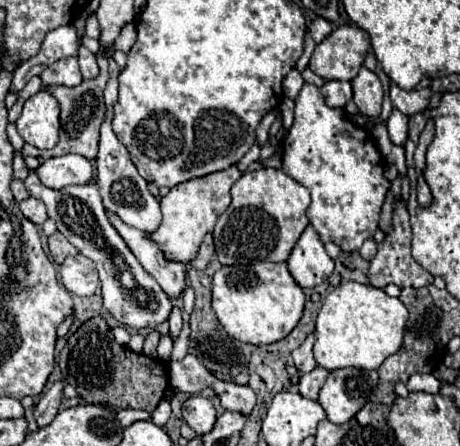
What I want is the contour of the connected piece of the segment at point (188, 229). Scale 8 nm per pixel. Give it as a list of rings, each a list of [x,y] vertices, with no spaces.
[[[231,166],[221,172],[213,172],[201,178],[193,178],[187,182],[181,182],[179,186],[173,186],[165,198],[161,198],[161,226],[147,234],[151,242],[159,246],[159,250],[165,254],[167,260],[173,262],[191,262],[201,246],[201,240],[205,234],[213,232],[217,218],[227,210],[231,204],[231,186],[239,180],[241,172],[237,166]]]

